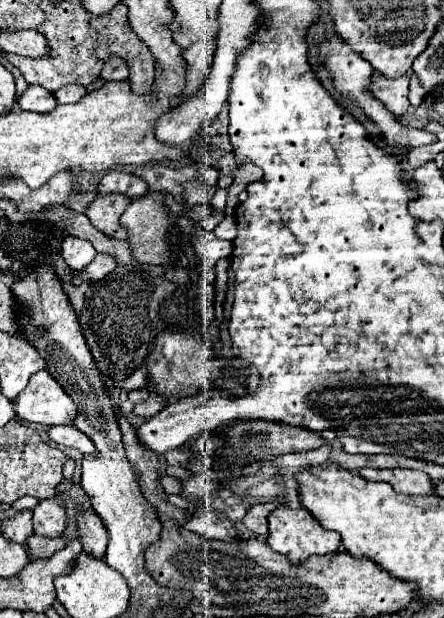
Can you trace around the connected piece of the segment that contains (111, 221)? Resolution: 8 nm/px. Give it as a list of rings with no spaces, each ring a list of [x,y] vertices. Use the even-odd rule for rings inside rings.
[[[97,195],[97,199],[87,207],[85,215],[91,225],[111,239],[125,239],[127,231],[119,225],[119,217],[129,205],[129,199],[123,195]]]

